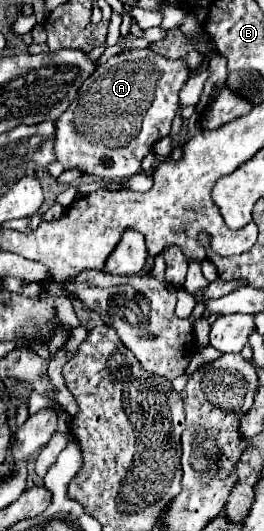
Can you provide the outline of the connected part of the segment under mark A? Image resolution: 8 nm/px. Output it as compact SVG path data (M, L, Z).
M137 48L121 52L111 60L103 62L93 76L89 76L79 88L79 100L75 100L55 122L55 152L57 160L69 170L79 168L85 174L101 176L103 180L129 180L139 172L141 160L147 156L151 146L165 138L171 130L171 120L179 106L179 90L189 80L191 70L181 60L169 60L151 48Z

